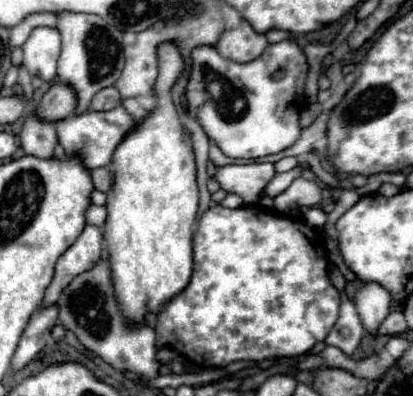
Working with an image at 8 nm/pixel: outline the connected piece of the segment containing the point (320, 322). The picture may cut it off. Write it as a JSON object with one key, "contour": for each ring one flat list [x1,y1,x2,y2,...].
{"contour":[[222,205,210,207,202,219,198,221,198,229,194,233,194,273,188,283,188,287,176,295,160,313,156,321,156,345,170,345,182,355,186,355,190,361,202,367,226,367,234,361,262,361,268,357,296,357,308,353,318,341,324,341,330,329,334,327,338,315,336,315,336,301,340,307,340,293,334,289,334,285,328,279,328,257,326,257,326,243,324,237,306,227,304,223,298,223,284,215,270,215,262,211,260,207,238,207,238,209,226,209]]}

